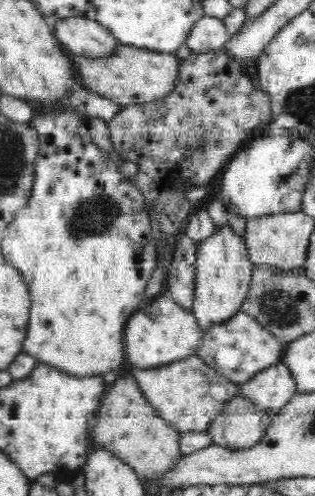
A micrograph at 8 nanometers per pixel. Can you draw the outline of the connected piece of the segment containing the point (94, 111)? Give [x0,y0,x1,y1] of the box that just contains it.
[68,89,123,121]

